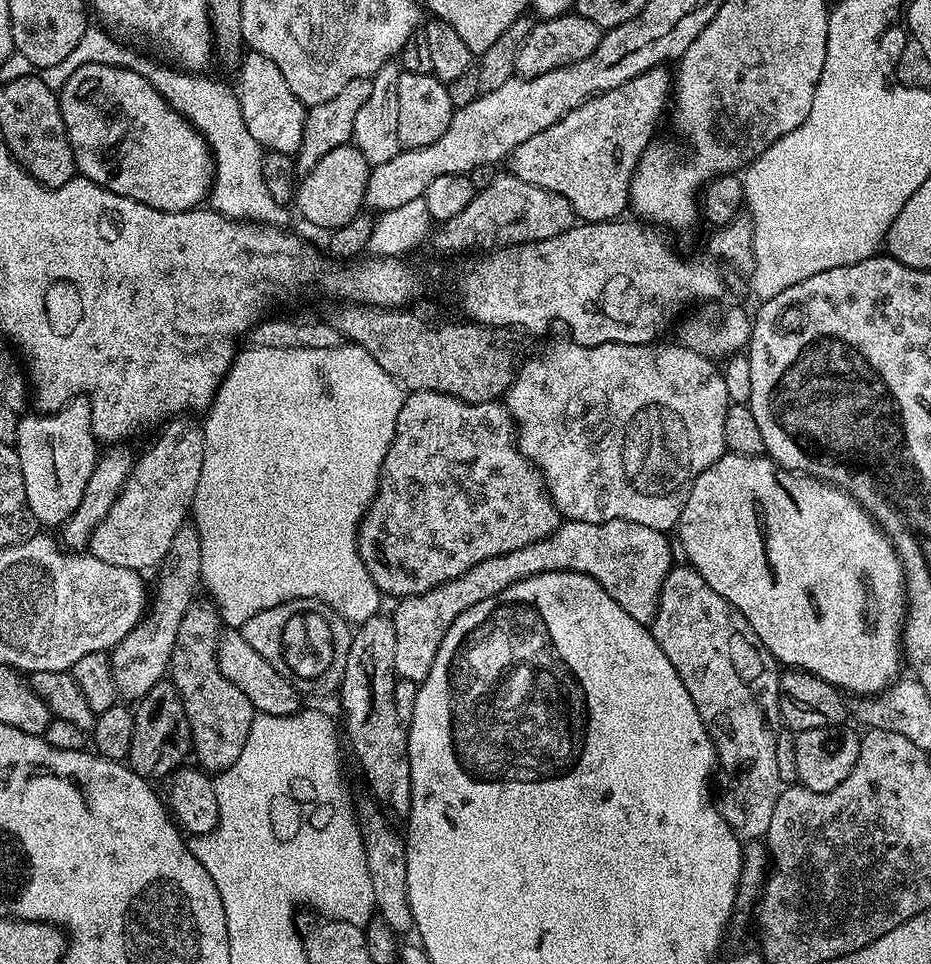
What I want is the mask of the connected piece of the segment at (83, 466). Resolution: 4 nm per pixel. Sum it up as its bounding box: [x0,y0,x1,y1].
[14,398,98,526]

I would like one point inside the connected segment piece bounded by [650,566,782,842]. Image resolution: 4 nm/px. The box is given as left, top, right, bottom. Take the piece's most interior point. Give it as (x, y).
(734, 682)

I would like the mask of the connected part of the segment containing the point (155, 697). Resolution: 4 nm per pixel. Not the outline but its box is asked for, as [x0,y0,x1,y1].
[126,680,192,780]

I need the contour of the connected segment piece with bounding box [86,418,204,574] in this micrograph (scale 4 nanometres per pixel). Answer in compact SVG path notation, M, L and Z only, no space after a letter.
M195 419L167 421L165 432L144 453L139 453L110 512L98 522L88 539L86 548L94 558L141 574L164 561L174 534L189 519L194 490L198 490L198 478L202 474L204 430L192 420Z

